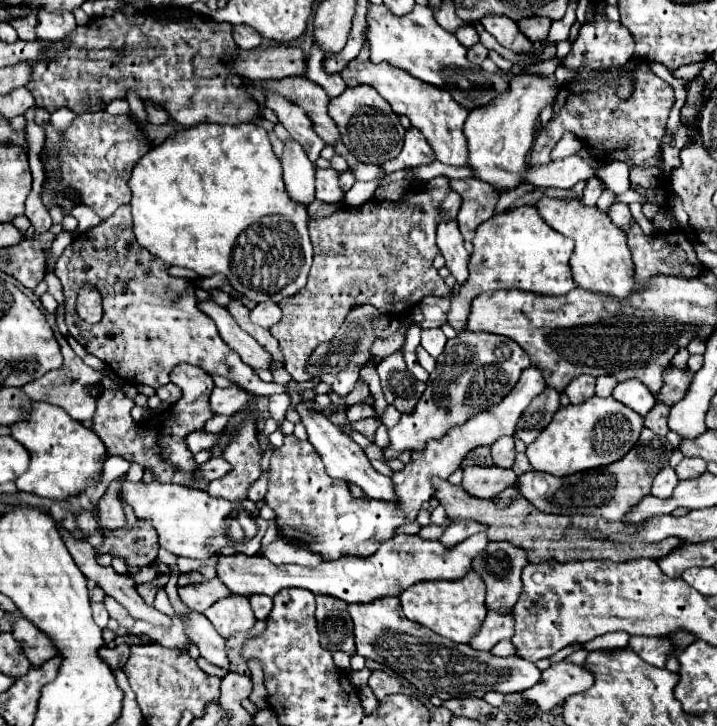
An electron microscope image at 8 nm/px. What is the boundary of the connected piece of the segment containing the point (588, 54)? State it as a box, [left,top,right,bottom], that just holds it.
[564,13,634,69]

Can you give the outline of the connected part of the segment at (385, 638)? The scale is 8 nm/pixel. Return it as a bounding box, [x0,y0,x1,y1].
[348,597,540,701]

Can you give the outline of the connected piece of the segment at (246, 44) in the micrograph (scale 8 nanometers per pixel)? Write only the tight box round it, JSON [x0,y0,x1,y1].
[234,25,262,49]

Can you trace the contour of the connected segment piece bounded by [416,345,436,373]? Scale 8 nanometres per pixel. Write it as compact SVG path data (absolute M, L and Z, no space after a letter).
M418 345L418 347L416 347L416 357L418 357L418 363L420 363L428 373L432 373L432 371L434 371L436 359L434 359L430 353L426 353L422 345Z

